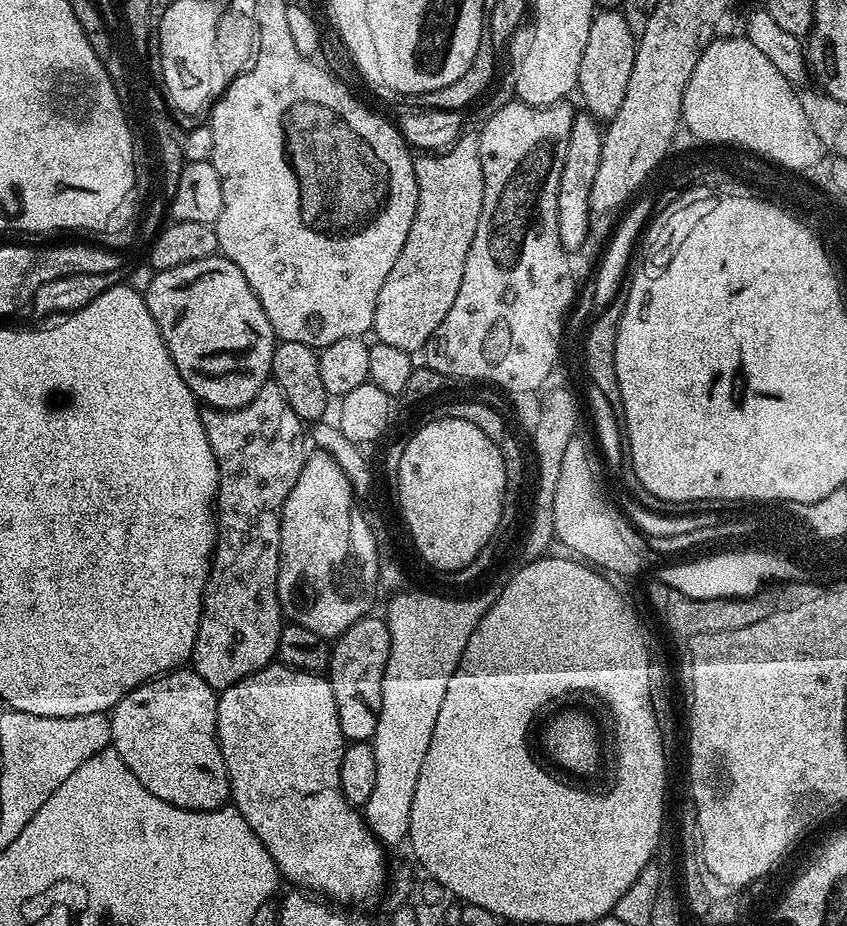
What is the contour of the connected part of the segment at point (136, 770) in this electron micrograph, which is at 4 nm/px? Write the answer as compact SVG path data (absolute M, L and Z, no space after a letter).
M173 670L139 684L112 709L111 747L116 749L122 762L126 762L134 778L138 778L138 782L142 782L142 786L154 794L154 798L162 798L162 802L199 812L209 812L229 803L228 771L222 758L220 740L216 736L217 699L217 689L211 688L195 670Z

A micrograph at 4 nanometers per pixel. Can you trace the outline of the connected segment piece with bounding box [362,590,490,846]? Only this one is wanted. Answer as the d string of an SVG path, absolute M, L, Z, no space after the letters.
M397 591L388 604L386 619L390 630L390 658L382 682L382 710L378 718L378 730L371 738L374 762L378 762L378 782L374 791L362 806L362 815L368 829L385 846L404 844L410 830L410 805L414 802L414 790L418 786L418 770L430 750L430 734L438 722L438 710L442 710L442 698L446 698L446 686L460 664L470 634L482 622L490 603L489 597L472 596L469 600L451 600L448 596L435 596L432 592Z

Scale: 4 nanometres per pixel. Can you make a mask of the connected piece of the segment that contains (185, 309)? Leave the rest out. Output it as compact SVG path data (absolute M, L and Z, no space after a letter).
M224 255L198 258L198 262L186 262L186 266L157 272L150 288L142 295L154 322L160 327L174 366L178 366L178 374L182 374L182 382L190 386L201 405L229 412L246 406L261 386L269 383L278 337L270 326L270 318L266 318L266 310L262 310L262 302L258 302L254 290L250 290L246 274Z

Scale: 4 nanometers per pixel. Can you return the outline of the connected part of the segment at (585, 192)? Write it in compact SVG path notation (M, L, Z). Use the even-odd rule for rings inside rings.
M587 114L573 115L570 126L570 146L566 146L566 162L562 166L562 178L558 182L558 234L565 249L580 248L588 240L588 227L594 213L590 206L590 192L594 186L594 174L598 174L598 162L602 158L601 121Z

